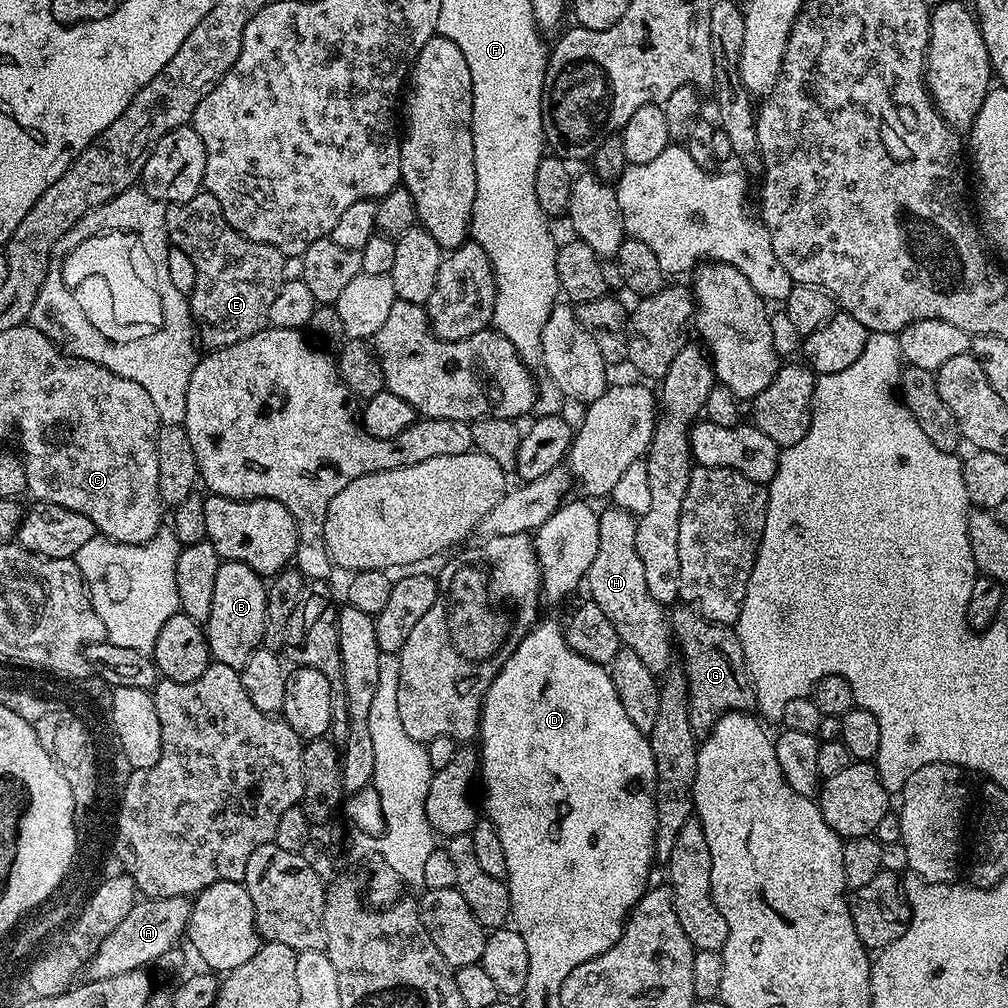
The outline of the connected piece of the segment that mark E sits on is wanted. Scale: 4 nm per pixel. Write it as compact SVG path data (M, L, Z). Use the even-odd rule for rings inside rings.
M203 190L194 198L190 198L190 202L167 205L164 217L167 243L173 248L186 250L186 254L190 254L190 262L194 262L196 277L194 290L188 296L188 309L192 312L192 323L198 333L199 343L203 347L205 344L205 349L208 350L234 346L234 342L242 342L242 338L250 338L250 334L265 327L268 324L270 305L274 303L274 297L278 295L278 290L286 279L284 253L274 246L254 242L238 234L238 230L234 230L234 226L226 222L222 206L218 206L218 198Z

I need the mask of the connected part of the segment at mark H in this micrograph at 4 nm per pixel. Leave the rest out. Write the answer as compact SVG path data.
M615 506L600 512L598 554L586 577L587 595L614 622L621 645L634 650L651 672L664 674L674 660L674 637L665 605L650 598L650 589L646 586L646 570L642 558L638 558L636 521L637 517Z

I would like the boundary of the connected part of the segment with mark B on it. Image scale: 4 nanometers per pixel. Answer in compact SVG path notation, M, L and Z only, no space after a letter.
M233 560L220 563L218 575L214 578L214 602L210 602L210 618L206 621L208 650L215 663L225 664L237 670L246 666L246 658L250 658L250 654L254 654L254 650L261 647L264 638L267 601L268 590L265 581L254 570L250 570L250 566Z

